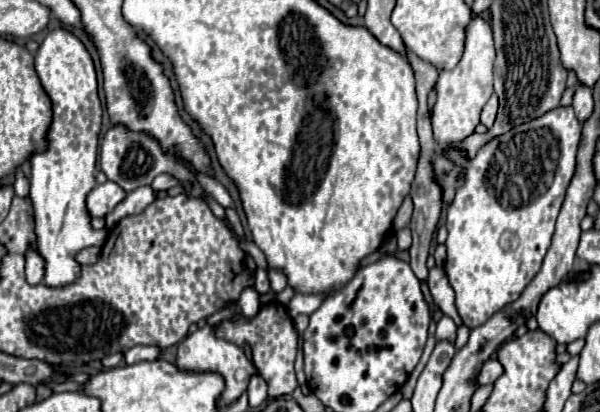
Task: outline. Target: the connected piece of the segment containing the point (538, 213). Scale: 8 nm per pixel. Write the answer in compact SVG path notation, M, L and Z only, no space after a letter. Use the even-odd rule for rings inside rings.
M559 106L555 110L549 110L541 118L535 118L535 120L525 122L525 124L519 124L519 126L511 128L509 132L491 138L489 142L485 142L479 148L479 152L475 154L475 158L469 160L469 166L467 166L467 172L465 172L465 182L457 190L453 202L449 204L449 208L447 208L447 222L445 222L447 230L449 230L449 236L447 236L447 242L445 242L445 246L447 246L445 274L449 278L449 284L455 290L455 308L457 308L457 312L459 312L459 316L461 316L461 320L463 320L463 324L467 328L481 326L497 310L501 310L509 302L513 302L513 298L517 298L517 294L521 294L521 290L533 280L533 274L537 274L537 270L541 268L541 258L545 258L545 250L549 248L549 242L551 242L551 236L553 236L553 226L555 226L557 214L561 210L561 202L565 198L565 190L569 186L569 178L573 178L573 170L575 170L575 164L577 164L577 146L579 146L579 140L581 140L581 122L575 118L573 108L571 106L567 106L567 108Z

